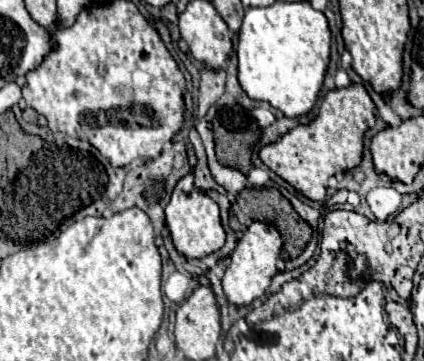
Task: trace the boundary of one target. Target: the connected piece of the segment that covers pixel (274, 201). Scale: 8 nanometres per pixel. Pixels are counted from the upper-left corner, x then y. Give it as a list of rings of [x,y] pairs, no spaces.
[[[245,189],[237,195],[236,201],[231,204],[229,211],[229,222],[233,231],[244,232],[253,221],[261,221],[269,223],[273,227],[277,227],[277,231],[281,231],[283,237],[283,249],[289,253],[291,259],[299,257],[305,249],[305,245],[309,243],[313,229],[309,227],[309,223],[305,223],[297,211],[293,209],[293,205],[289,203],[289,199],[285,199],[277,189]]]

